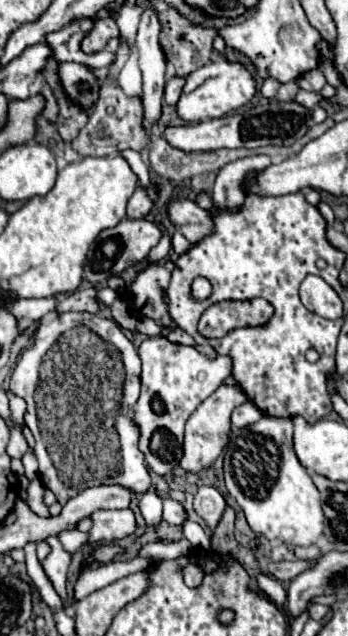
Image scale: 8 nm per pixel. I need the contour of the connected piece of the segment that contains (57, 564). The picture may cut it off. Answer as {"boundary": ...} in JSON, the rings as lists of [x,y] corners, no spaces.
{"boundary":[[[55,536],[47,538],[45,542],[51,546],[51,554],[49,554],[49,556],[45,558],[45,562],[43,562],[43,570],[45,570],[45,574],[51,578],[57,594],[65,600],[65,585],[68,567],[71,564],[71,554],[63,550],[61,542],[59,542]]]}

